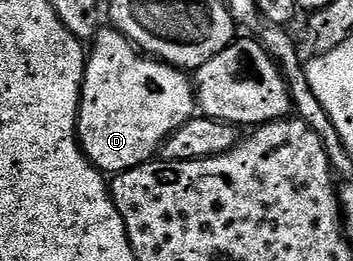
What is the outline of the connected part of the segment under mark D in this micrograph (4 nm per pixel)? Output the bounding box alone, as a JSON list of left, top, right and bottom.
[76,27,197,175]

